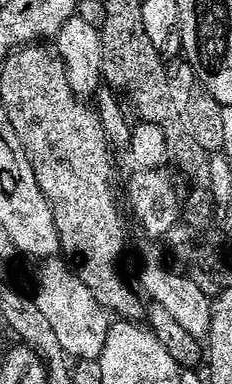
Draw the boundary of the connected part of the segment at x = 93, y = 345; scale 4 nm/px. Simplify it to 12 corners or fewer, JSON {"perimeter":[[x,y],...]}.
{"perimeter":[[66,259],[38,267],[33,297],[62,350],[96,359],[109,312]]}

